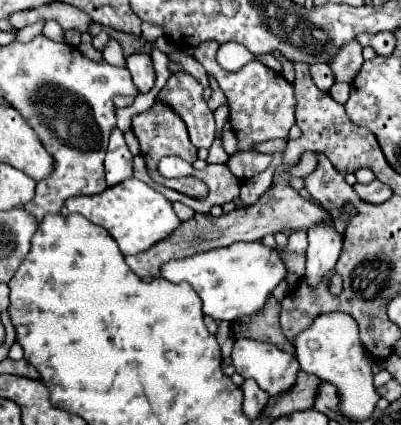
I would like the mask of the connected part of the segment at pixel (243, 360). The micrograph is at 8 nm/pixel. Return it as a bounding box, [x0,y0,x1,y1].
[232,339,300,395]

